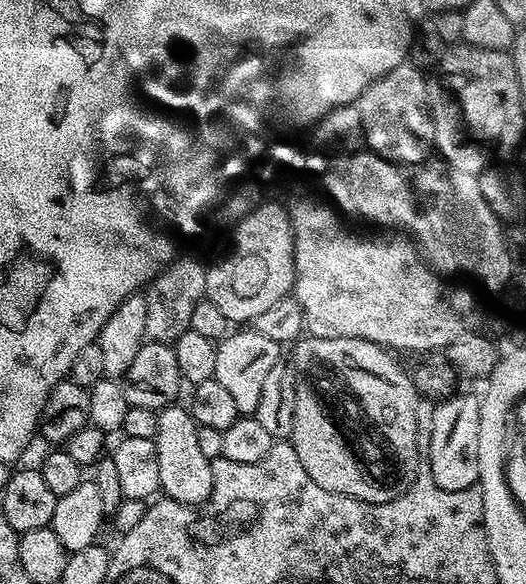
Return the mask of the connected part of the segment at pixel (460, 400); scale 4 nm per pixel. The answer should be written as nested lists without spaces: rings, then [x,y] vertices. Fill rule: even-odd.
[[[458,392],[449,395],[445,401],[434,404],[431,415],[431,447],[429,462],[431,475],[443,491],[463,491],[472,489],[481,480],[479,475],[479,419],[481,418],[481,403],[469,393]]]

